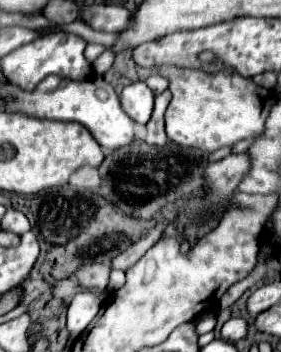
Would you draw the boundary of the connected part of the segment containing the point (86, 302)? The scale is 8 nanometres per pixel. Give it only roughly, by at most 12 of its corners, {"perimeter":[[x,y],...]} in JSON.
{"perimeter":[[77,293],[67,311],[69,333],[79,335],[95,319],[101,301]]}

